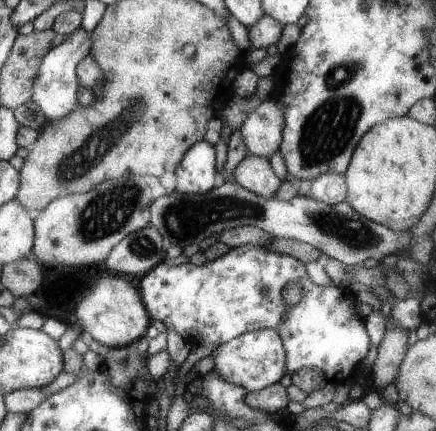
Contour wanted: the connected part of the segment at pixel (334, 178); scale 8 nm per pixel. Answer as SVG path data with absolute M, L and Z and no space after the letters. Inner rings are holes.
M339 172L322 173L311 183L311 189L305 189L304 193L305 196L329 204L343 202L348 194L345 174Z

